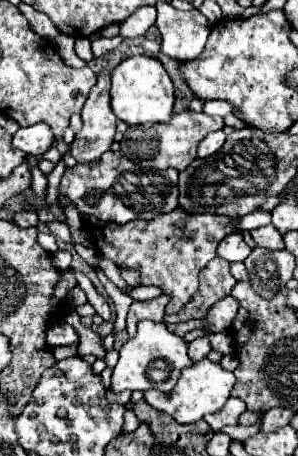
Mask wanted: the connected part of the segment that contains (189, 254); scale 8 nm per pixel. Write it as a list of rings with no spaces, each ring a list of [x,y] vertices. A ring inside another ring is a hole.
[[[176,207],[166,215],[158,215],[150,221],[134,219],[130,223],[102,223],[100,219],[86,217],[84,227],[92,235],[94,247],[100,257],[114,261],[118,267],[126,265],[140,271],[140,285],[156,285],[170,295],[167,315],[178,313],[198,291],[198,275],[210,259],[216,257],[218,243],[232,231],[240,231],[236,219],[224,215],[188,213]]]

